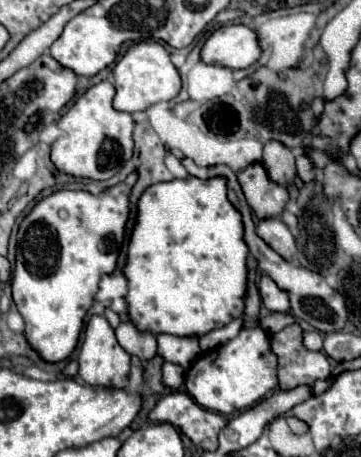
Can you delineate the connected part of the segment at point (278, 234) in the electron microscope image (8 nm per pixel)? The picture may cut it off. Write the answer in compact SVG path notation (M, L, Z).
M277 218L261 220L257 226L257 232L283 260L287 260L287 262L293 260L295 240L293 240L289 228L281 220L277 220Z

